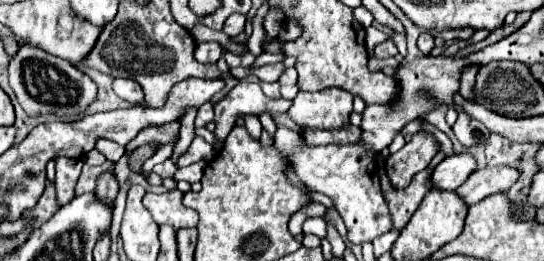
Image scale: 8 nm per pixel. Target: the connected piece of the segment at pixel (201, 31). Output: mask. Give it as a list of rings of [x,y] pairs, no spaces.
[[[194,26],[192,30],[190,30],[190,34],[194,36],[194,40],[196,42],[208,42],[208,40],[214,40],[214,42],[220,42],[228,52],[244,52],[244,44],[234,44],[224,32],[216,32],[216,30],[210,30],[210,28],[206,28],[206,26]]]

